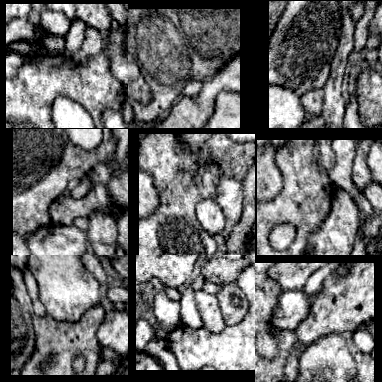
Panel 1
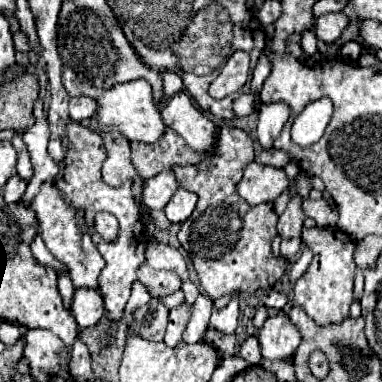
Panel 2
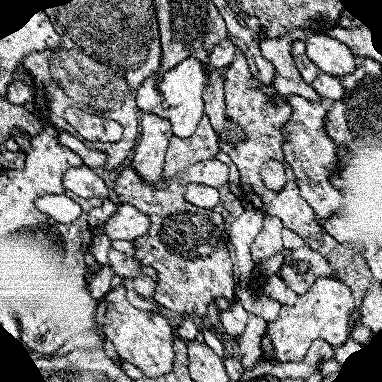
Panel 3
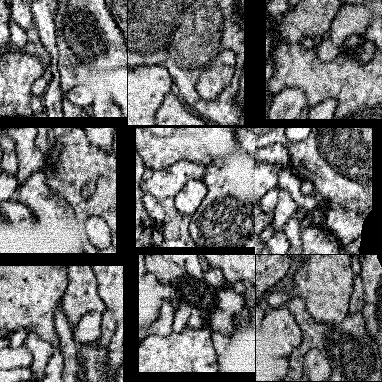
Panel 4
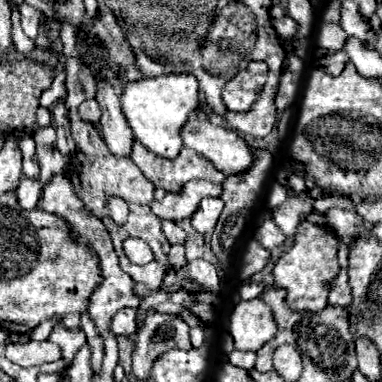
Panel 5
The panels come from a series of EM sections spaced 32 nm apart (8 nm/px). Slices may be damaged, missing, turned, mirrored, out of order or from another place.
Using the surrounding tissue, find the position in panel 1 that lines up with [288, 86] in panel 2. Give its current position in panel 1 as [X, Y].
[97, 87]

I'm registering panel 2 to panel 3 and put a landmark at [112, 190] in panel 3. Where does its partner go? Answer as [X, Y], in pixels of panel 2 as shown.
[254, 141]

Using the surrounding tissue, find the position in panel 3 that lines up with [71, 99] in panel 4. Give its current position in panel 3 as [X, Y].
[230, 50]

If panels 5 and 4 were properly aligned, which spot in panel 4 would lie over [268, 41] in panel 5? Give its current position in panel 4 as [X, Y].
[234, 29]

